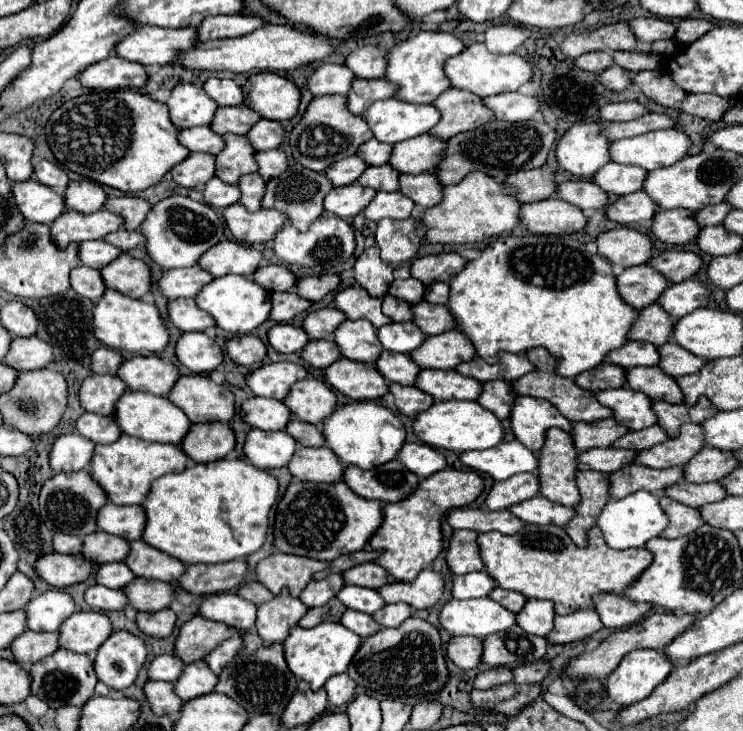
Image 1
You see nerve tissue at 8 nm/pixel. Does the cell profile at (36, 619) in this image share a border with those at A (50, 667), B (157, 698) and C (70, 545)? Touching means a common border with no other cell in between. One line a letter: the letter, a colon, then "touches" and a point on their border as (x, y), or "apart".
A: apart
B: apart
C: apart

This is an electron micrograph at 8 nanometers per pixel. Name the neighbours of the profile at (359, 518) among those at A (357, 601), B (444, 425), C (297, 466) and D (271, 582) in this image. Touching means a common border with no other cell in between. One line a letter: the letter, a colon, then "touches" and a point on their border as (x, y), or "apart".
A: apart
B: apart
C: touches (316, 482)
D: touches (302, 556)

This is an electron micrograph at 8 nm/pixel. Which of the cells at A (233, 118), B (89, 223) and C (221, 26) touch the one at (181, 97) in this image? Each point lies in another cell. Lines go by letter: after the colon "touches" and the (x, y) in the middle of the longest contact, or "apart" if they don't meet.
A: touches (213, 116)
B: apart
C: apart

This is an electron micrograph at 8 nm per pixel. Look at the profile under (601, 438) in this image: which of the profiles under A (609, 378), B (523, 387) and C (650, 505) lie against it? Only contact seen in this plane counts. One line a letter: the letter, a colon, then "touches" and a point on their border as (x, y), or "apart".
A: apart
B: touches (593, 421)
C: apart

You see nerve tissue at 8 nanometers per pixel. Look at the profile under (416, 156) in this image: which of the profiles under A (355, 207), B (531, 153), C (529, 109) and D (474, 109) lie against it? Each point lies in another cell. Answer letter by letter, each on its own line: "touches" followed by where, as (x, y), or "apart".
A: apart
B: touches (440, 157)
C: apart
D: touches (435, 137)

